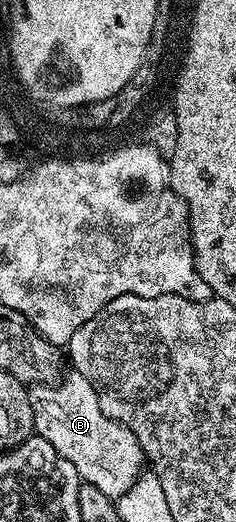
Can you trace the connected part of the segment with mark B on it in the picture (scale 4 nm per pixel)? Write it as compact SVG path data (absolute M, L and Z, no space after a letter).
M69 372L56 384L34 385L29 390L29 399L33 409L33 428L36 437L47 440L47 444L51 444L51 448L55 448L55 452L59 452L63 460L71 463L82 483L99 488L99 492L116 500L123 497L137 483L138 478L142 477L141 465L144 467L147 459L141 450L139 440L135 440L135 436L126 426L105 415L103 408L99 408L99 396L95 388L91 388L91 384L83 375Z

